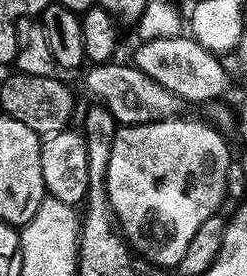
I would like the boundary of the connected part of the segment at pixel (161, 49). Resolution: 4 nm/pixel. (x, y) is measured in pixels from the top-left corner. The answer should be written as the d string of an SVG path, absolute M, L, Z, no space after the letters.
M183 34L169 36L168 39L149 39L140 41L135 50L133 64L149 76L149 80L155 80L169 92L175 94L180 103L187 102L211 102L219 98L227 90L227 70L222 66L220 59L204 46L196 42L194 37Z

